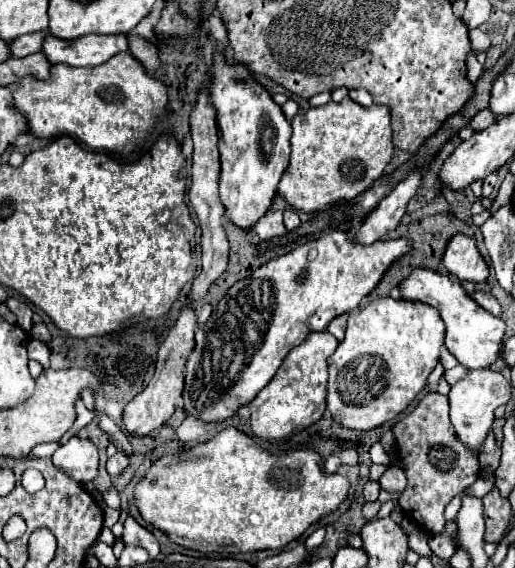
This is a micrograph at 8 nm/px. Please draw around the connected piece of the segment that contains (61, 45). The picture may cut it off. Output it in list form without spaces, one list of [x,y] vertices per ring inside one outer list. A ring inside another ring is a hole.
[[[123,33],[115,37],[87,35],[77,37],[75,41],[59,41],[59,37],[51,35],[43,43],[43,53],[51,63],[67,63],[73,67],[95,67],[121,51],[129,51]]]

